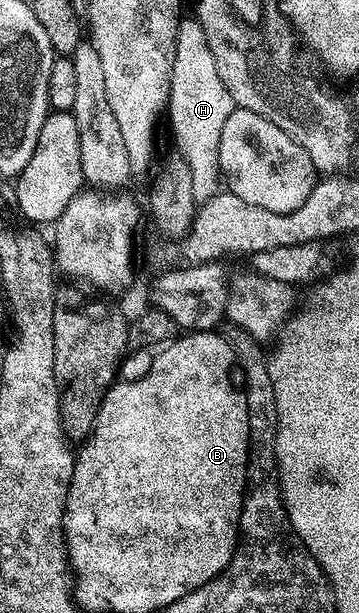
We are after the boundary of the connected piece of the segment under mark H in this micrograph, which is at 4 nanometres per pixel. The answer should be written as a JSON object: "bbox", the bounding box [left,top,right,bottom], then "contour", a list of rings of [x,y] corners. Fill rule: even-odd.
{"bbox":[167,18,234,206],"contour":[[[182,18],[177,31],[167,124],[169,120],[173,140],[177,143],[176,155],[182,156],[191,170],[191,194],[198,206],[211,202],[223,191],[219,137],[234,107],[227,86],[223,86],[223,78],[219,78],[219,70],[215,70],[215,54],[211,54],[211,46],[207,46],[203,26],[199,26],[196,18]]]}

